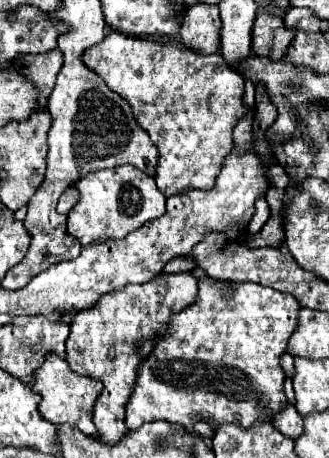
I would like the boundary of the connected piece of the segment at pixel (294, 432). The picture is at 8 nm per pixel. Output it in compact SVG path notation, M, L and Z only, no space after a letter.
M287 404L285 410L281 410L281 414L273 418L273 424L281 434L291 440L297 440L303 434L303 418L291 404Z

